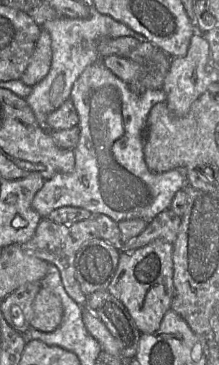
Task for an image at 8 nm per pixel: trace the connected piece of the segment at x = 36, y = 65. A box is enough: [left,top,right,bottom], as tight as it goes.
[20,29,51,87]

